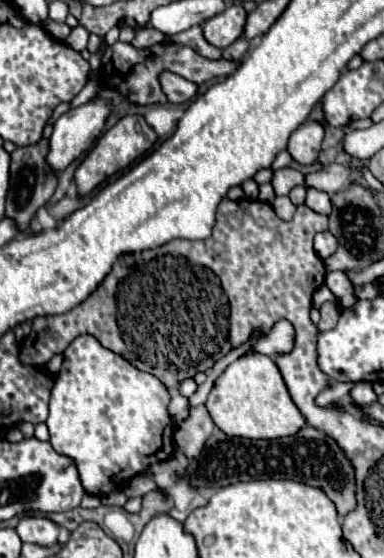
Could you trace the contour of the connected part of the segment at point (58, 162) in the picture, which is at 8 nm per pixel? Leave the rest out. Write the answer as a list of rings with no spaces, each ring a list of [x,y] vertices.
[[[90,98],[86,104],[72,108],[70,112],[62,114],[56,122],[54,122],[54,132],[50,136],[50,152],[48,152],[48,164],[54,172],[62,172],[74,158],[78,158],[82,152],[86,152],[94,140],[100,136],[106,118],[112,112],[112,104],[102,100],[102,98]]]

